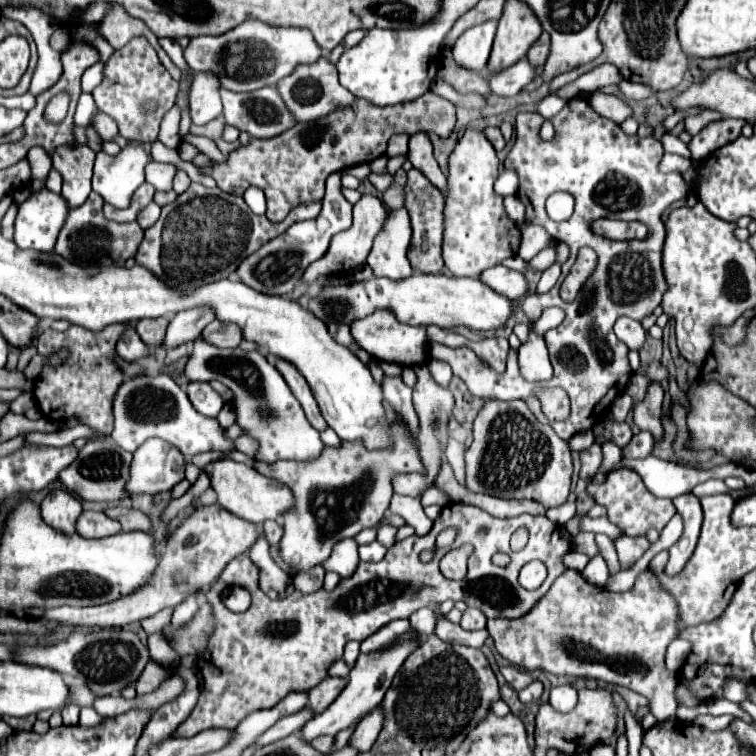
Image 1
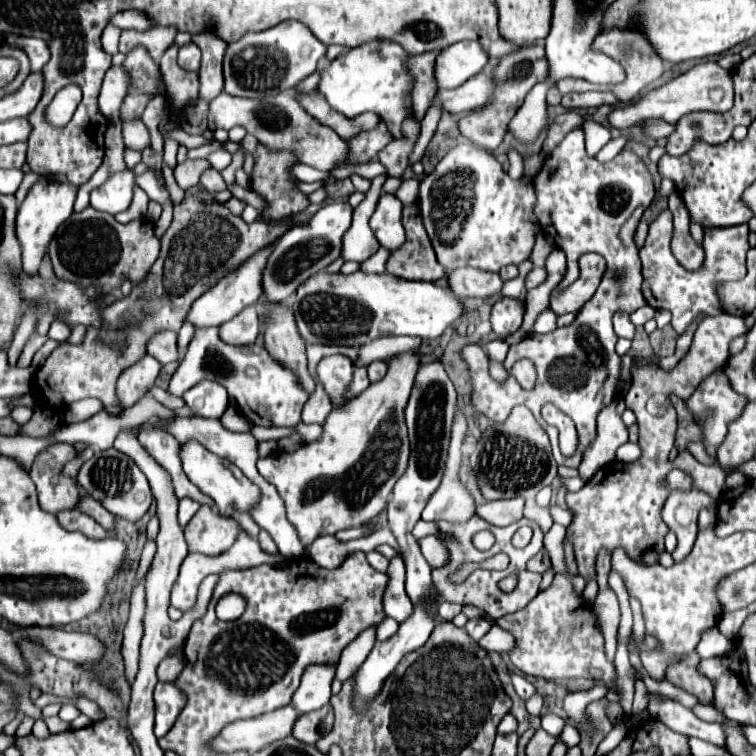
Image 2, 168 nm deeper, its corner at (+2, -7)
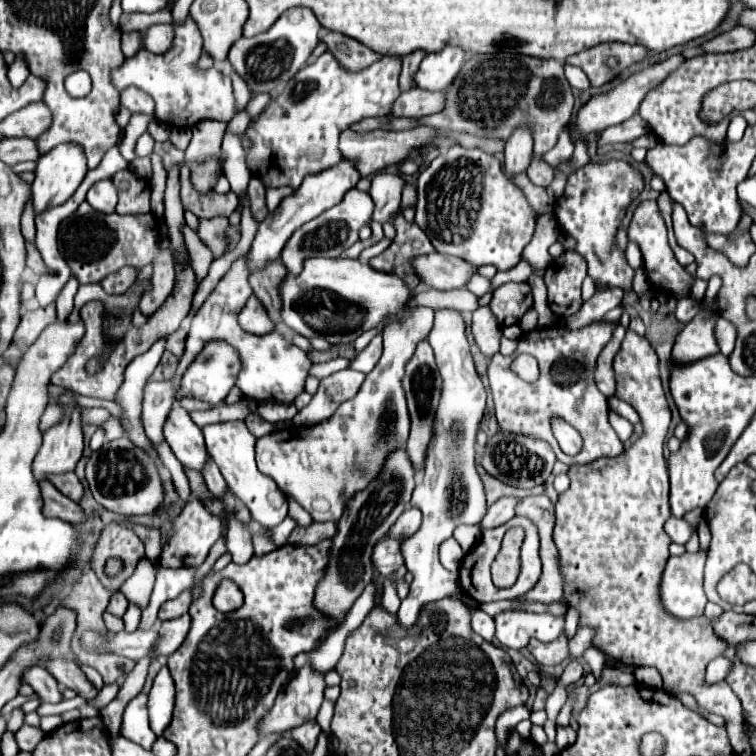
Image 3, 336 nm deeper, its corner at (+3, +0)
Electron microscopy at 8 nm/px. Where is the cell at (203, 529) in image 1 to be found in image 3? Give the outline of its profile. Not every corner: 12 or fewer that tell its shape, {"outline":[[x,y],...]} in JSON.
{"outline":[[199,499],[173,519],[161,566],[199,567],[223,533]]}

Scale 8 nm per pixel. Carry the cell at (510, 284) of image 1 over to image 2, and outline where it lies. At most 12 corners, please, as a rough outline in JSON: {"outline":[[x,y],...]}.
{"outline":[[466,266],[448,274],[458,298],[500,296],[498,274]]}

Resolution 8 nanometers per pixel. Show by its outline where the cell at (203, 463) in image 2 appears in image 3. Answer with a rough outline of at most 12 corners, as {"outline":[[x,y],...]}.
{"outline":[[171,409],[163,433],[183,467],[199,473],[205,439],[185,409]]}

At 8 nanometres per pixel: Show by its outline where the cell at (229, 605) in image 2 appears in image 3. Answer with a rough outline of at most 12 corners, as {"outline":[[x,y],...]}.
{"outline":[[223,581],[213,605],[219,611],[235,611],[243,605],[243,593],[233,581]]}

